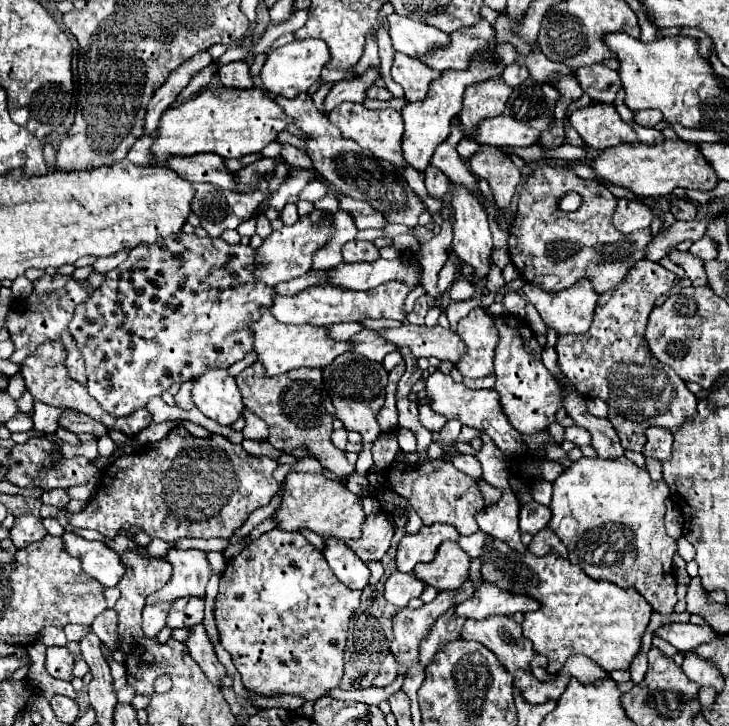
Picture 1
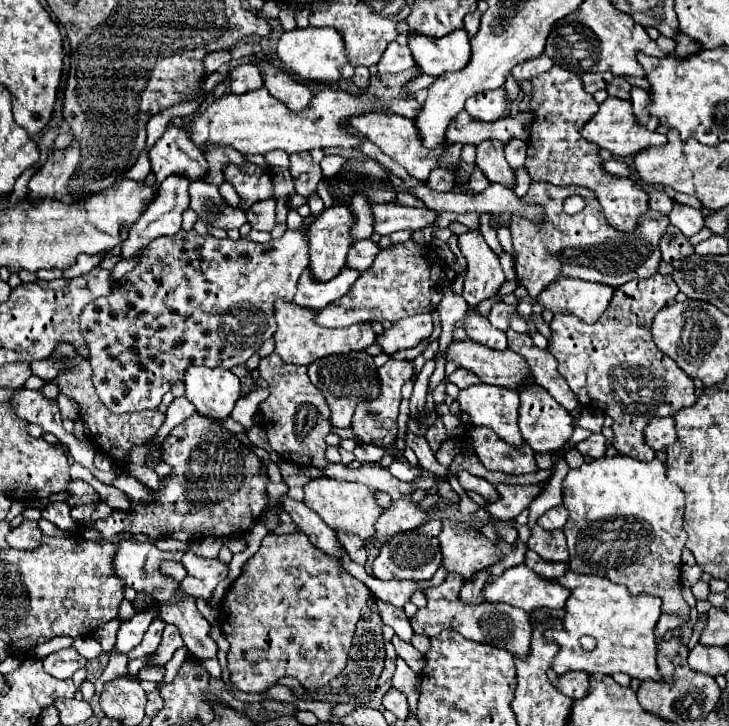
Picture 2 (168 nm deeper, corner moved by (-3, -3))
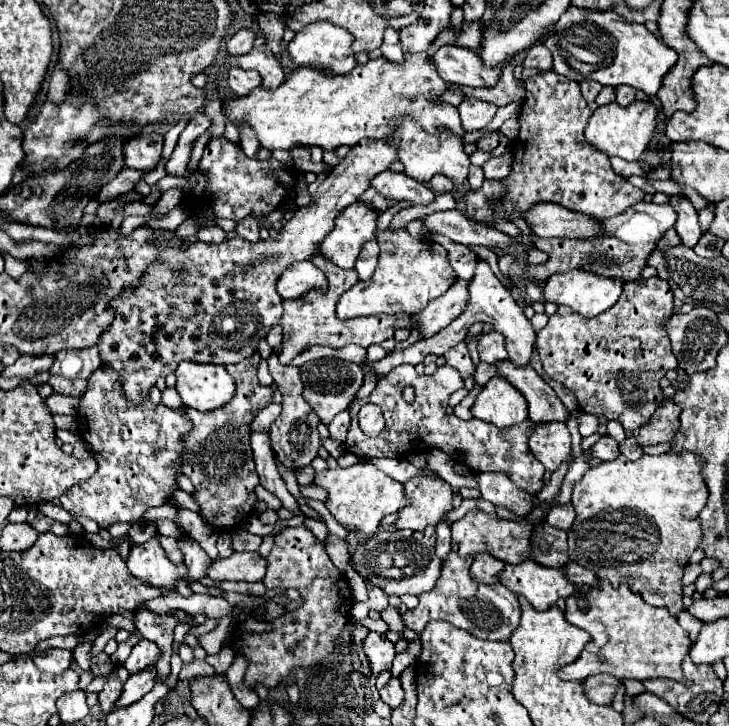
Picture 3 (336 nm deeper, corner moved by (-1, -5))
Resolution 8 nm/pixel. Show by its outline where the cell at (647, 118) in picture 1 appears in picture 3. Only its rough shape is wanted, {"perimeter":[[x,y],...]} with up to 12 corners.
{"perimeter":[[630,86],[616,88],[616,102],[628,106],[636,100],[648,100],[640,90],[632,90]]}

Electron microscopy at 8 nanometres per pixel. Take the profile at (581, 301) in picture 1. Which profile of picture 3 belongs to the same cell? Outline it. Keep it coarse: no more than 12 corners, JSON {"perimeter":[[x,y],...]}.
{"perimeter":[[582,268],[552,274],[544,298],[594,318],[618,302],[624,280]]}

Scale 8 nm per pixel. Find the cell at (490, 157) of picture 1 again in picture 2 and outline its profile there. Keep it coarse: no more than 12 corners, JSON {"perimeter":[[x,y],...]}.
{"perimeter":[[498,140],[476,146],[476,166],[510,190],[516,176]]}

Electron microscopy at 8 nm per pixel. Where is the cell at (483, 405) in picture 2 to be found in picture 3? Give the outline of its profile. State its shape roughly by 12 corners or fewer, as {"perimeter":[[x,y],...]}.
{"perimeter":[[496,376],[478,394],[474,418],[508,428],[528,418],[520,390]]}

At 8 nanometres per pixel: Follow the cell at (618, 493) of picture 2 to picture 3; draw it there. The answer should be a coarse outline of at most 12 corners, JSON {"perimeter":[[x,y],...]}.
{"perimeter":[[694,454],[592,466],[568,556],[676,616],[708,498]]}

